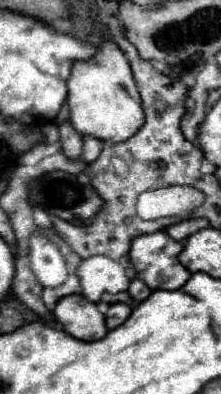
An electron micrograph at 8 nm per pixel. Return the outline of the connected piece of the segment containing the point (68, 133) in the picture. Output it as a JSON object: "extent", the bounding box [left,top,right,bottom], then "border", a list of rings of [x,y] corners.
{"extent":[59,121,81,159],"border":[[[69,121],[59,123],[59,133],[61,133],[61,149],[69,159],[79,159],[81,157],[81,135],[73,129],[73,125]]]}

